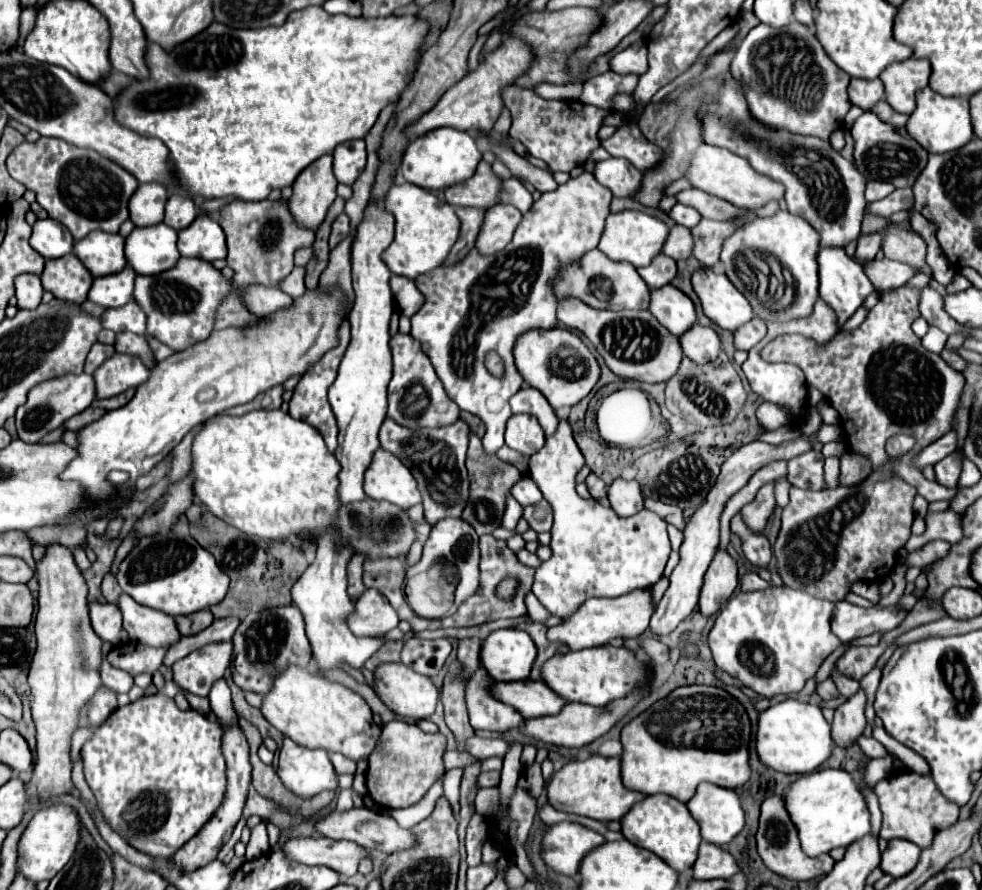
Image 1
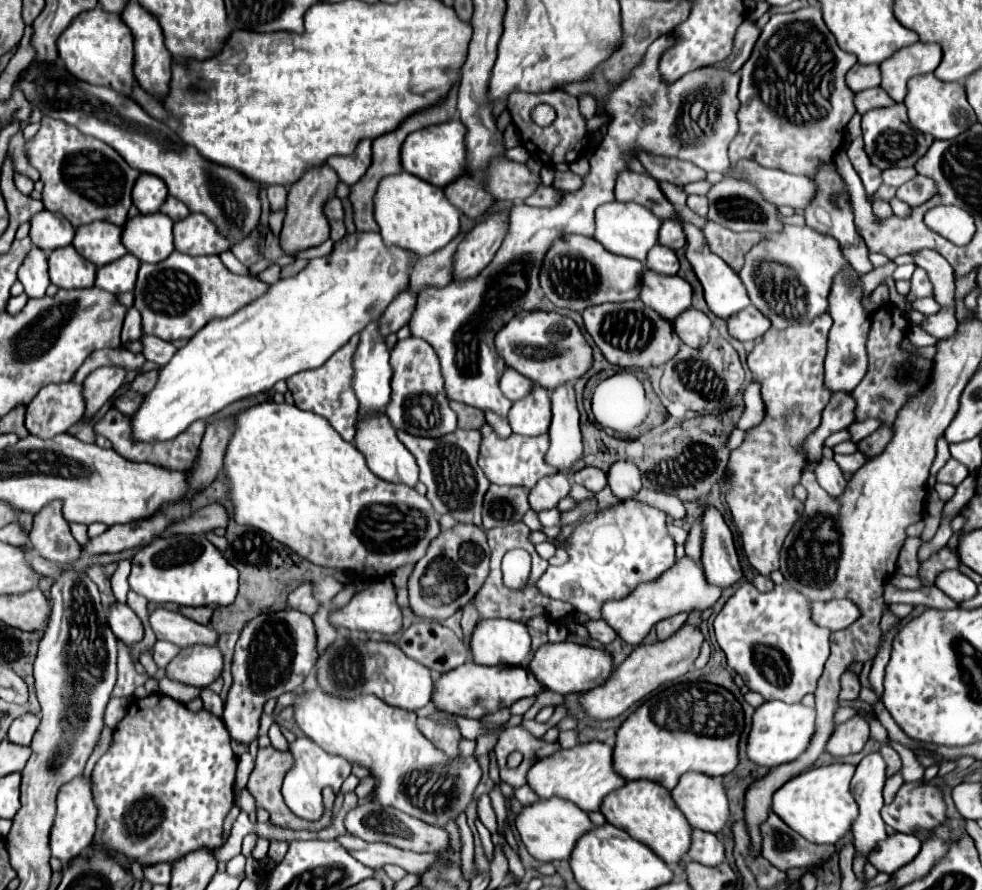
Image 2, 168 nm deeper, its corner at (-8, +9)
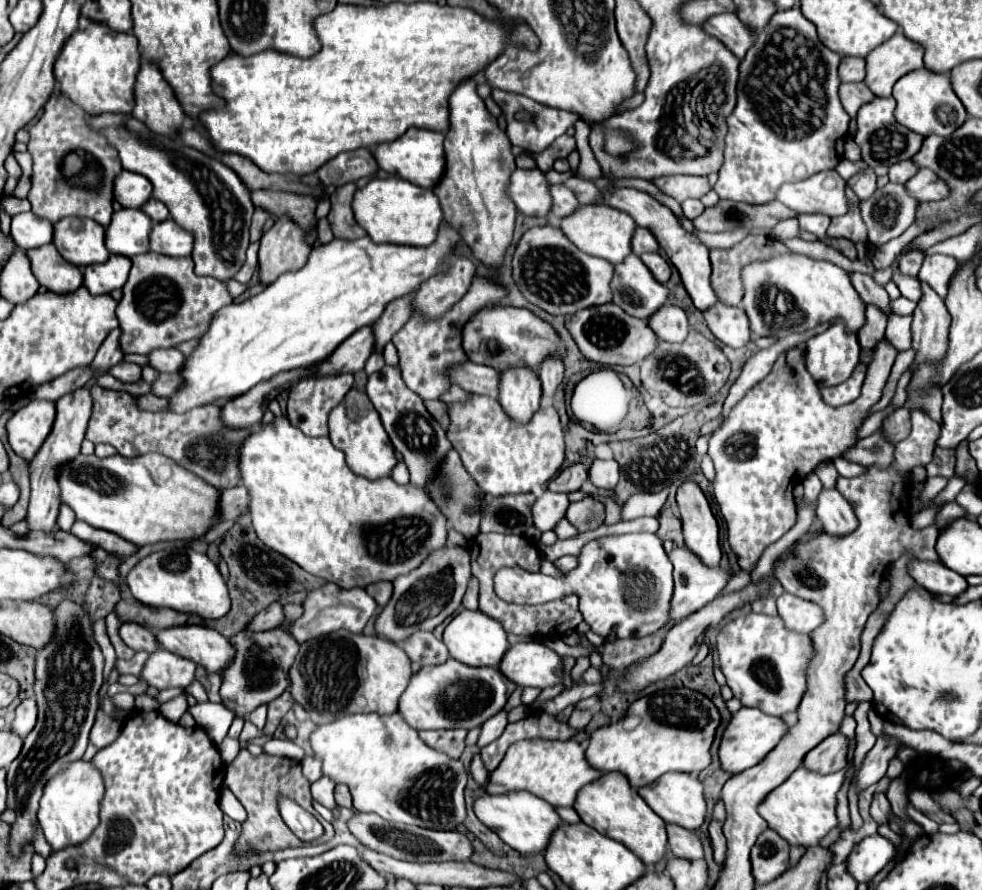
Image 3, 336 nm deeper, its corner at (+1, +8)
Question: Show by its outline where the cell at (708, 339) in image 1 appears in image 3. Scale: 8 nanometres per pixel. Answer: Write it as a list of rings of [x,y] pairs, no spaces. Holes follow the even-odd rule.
[[[665,304],[649,318],[649,326],[665,342],[685,342],[689,332],[689,318],[679,306]]]

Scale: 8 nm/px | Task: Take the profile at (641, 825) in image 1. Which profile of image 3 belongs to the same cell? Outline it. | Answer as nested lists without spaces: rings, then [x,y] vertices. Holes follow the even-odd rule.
[[[609,772],[609,774],[603,774],[599,780],[591,782],[589,786],[585,786],[577,794],[573,808],[577,810],[577,814],[587,826],[625,844],[647,866],[657,864],[665,856],[665,850],[667,850],[665,822],[645,804],[645,800],[637,794],[637,790],[631,788],[627,778],[623,778],[623,774]]]

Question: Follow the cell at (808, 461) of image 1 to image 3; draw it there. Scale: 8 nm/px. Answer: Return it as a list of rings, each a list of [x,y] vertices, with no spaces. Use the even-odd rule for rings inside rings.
[[[823,488],[817,498],[817,520],[825,532],[841,536],[857,526],[857,516],[837,488]]]

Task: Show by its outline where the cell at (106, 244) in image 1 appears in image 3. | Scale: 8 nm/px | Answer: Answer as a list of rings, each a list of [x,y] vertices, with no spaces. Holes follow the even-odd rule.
[[[63,218],[55,224],[53,244],[59,254],[75,266],[107,262],[111,256],[105,248],[105,228],[91,218]]]

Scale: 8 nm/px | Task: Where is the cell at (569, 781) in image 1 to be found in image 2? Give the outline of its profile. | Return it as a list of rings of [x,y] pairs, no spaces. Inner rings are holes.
[[[590,741],[574,745],[570,749],[558,749],[556,753],[542,757],[526,773],[526,785],[540,797],[560,797],[572,801],[582,811],[598,811],[600,801],[614,789],[622,787],[626,781],[612,767],[612,749],[600,741]]]

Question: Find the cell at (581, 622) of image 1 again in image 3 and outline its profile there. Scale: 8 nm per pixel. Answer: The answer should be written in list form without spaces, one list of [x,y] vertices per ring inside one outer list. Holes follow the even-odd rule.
[[[673,548],[669,552],[669,560],[673,564],[673,578],[675,578],[675,592],[671,598],[671,610],[669,610],[669,618],[671,622],[679,622],[683,618],[687,618],[689,614],[693,614],[695,610],[703,608],[707,602],[711,602],[727,584],[729,574],[723,568],[707,568],[705,564],[701,564],[701,560],[687,548]]]

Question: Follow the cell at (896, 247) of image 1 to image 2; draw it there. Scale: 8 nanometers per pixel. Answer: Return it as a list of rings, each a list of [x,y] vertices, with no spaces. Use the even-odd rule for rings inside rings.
[[[930,249],[926,251],[918,251],[914,253],[916,257],[916,265],[922,267],[934,287],[934,301],[942,307],[942,309],[952,309],[954,305],[954,273],[952,267],[948,267],[948,263],[938,257],[938,253],[932,253]]]

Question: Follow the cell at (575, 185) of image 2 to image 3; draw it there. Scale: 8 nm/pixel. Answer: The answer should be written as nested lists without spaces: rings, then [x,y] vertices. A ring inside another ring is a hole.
[[[571,176],[569,180],[563,182],[563,186],[567,186],[569,190],[573,190],[575,196],[577,196],[577,200],[579,200],[581,204],[587,204],[587,202],[593,204],[593,202],[599,200],[599,190],[595,188],[595,184],[593,184],[593,182],[587,182],[587,180],[583,180],[583,178]]]

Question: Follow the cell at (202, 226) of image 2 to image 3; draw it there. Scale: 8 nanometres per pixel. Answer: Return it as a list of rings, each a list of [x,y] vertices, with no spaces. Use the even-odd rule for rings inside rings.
[[[175,220],[159,222],[153,226],[151,232],[151,252],[157,254],[167,254],[167,256],[191,256],[195,244],[195,236],[181,228]]]

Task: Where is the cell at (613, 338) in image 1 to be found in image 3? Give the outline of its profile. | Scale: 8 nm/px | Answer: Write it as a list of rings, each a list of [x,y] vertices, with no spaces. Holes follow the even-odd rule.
[[[613,302],[579,310],[565,318],[565,326],[587,360],[597,364],[607,364],[607,366],[639,364],[643,362],[643,358],[647,358],[647,354],[653,354],[655,346],[659,344],[659,338],[651,330],[647,320],[631,318],[627,312],[623,312],[621,306],[615,306]]]

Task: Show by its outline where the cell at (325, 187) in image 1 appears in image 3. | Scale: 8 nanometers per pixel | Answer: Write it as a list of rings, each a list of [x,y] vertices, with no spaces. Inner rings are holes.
[[[281,214],[273,228],[267,230],[261,238],[261,248],[259,248],[259,266],[261,266],[261,282],[271,284],[275,282],[275,278],[279,278],[283,272],[289,270],[299,270],[305,266],[307,258],[311,252],[311,244],[307,242],[307,232],[299,226],[295,226],[295,222],[291,218],[287,218],[287,214]]]

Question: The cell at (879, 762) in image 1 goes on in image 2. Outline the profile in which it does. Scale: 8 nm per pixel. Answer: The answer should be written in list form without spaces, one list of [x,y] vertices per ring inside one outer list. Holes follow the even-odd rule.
[[[870,753],[870,755],[866,755],[866,757],[858,763],[856,773],[854,773],[854,777],[852,777],[852,783],[850,783],[852,797],[854,797],[856,805],[858,805],[858,817],[854,819],[854,825],[852,825],[854,839],[856,839],[856,841],[854,841],[854,847],[856,847],[856,851],[860,851],[864,857],[866,857],[866,853],[870,853],[870,851],[876,847],[876,843],[880,843],[880,841],[884,841],[884,839],[888,837],[888,835],[886,835],[886,825],[884,825],[884,821],[882,821],[882,817],[880,817],[880,809],[882,809],[882,805],[884,805],[884,801],[882,801],[882,789],[884,789],[884,781],[886,781],[884,773],[886,773],[886,763],[884,763],[884,759],[880,757],[880,753]]]

